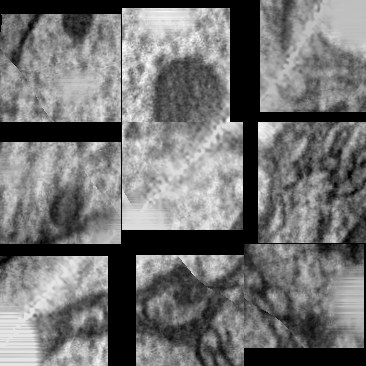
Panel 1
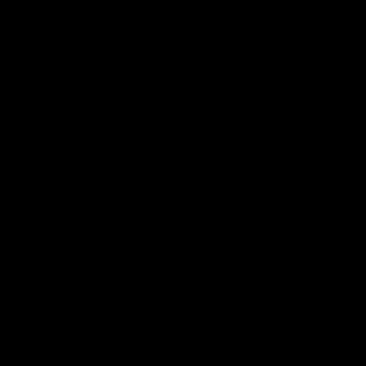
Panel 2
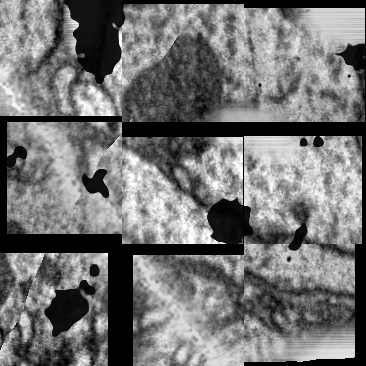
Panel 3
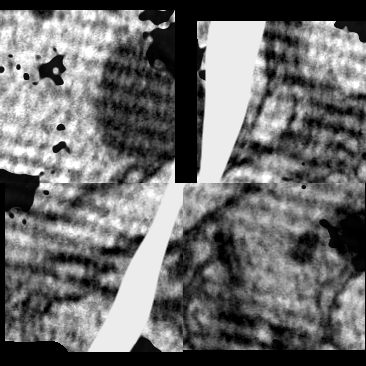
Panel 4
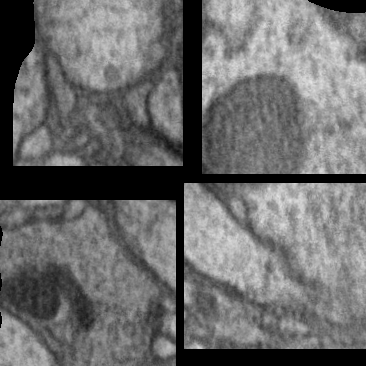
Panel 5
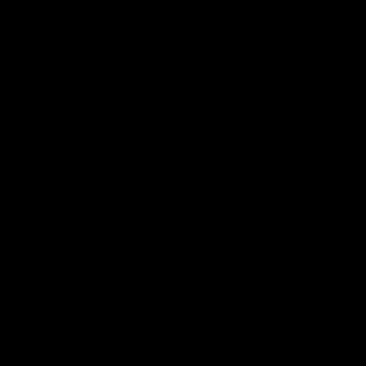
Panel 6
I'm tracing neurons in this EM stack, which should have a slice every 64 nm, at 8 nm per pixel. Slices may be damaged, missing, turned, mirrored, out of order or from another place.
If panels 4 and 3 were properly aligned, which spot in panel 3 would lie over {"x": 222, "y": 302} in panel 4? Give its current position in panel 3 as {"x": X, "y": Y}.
{"x": 149, "y": 331}

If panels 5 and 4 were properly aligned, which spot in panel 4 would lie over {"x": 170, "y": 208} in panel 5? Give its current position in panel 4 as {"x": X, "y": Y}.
{"x": 239, "y": 171}

